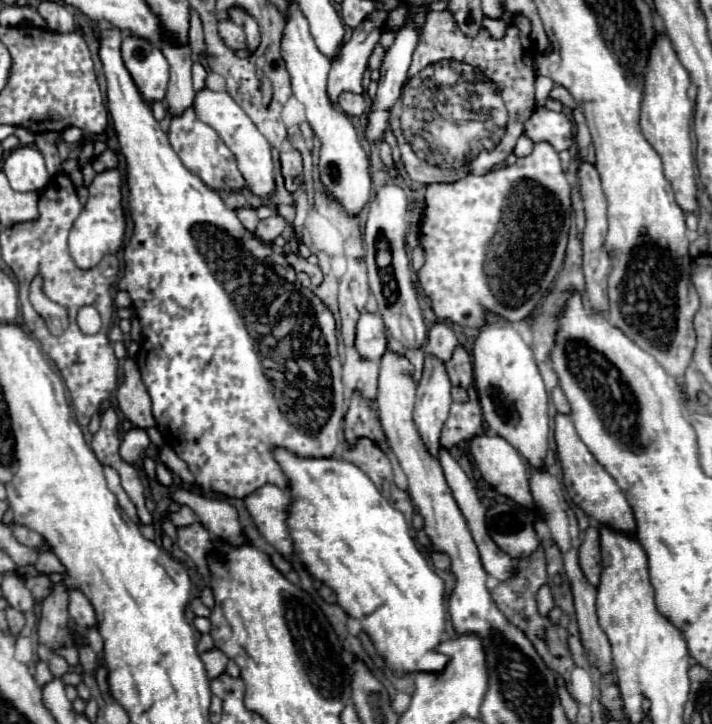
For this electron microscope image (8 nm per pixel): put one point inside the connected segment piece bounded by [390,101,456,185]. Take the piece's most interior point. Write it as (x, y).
(419, 170)

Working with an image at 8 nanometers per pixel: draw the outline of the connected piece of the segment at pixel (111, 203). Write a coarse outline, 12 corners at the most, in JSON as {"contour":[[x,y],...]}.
{"contour":[[98,173],[70,231],[80,269],[122,249],[122,175]]}

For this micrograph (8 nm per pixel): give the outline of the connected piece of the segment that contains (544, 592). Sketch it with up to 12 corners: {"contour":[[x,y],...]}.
{"contour":[[548,585],[538,591],[538,611],[548,615],[554,599]]}

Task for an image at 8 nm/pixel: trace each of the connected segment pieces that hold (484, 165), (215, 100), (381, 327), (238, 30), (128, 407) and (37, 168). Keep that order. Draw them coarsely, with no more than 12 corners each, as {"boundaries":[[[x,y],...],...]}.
{"boundaries":[[[448,9],[426,15],[408,77],[470,63],[496,83],[506,135],[468,173],[502,165],[536,109],[532,41],[514,25],[466,39]],[[224,91],[194,111],[236,155],[250,191],[274,193],[270,145]],[[362,313],[354,349],[364,361],[378,363],[388,347],[386,325]],[[220,21],[220,37],[234,51],[246,49],[246,35],[240,25]],[[124,363],[116,399],[122,415],[144,429],[156,425],[138,365]],[[36,147],[4,159],[14,191],[40,191],[50,181]]]}

